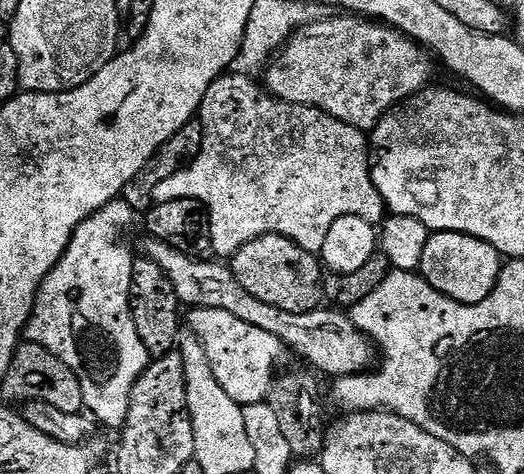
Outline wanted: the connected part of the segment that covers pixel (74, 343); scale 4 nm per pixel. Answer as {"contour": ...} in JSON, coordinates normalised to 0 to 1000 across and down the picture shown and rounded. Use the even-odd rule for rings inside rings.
{"contour":[[[227,420],[206,426],[177,458],[156,466],[130,513],[126,536],[84,589],[65,633],[57,679],[50,684],[46,696],[50,719],[99,741],[99,749],[122,757],[122,766],[137,774],[145,800],[153,800],[160,857],[170,878],[189,899],[204,897],[218,909],[231,907],[240,895],[248,835],[260,800],[267,800],[267,791],[286,772],[290,759],[260,700],[260,681],[248,662],[248,608],[260,542],[258,536],[248,536],[246,521],[225,502],[225,492],[237,489],[256,464],[260,464],[256,441],[244,437],[240,424]]]}

